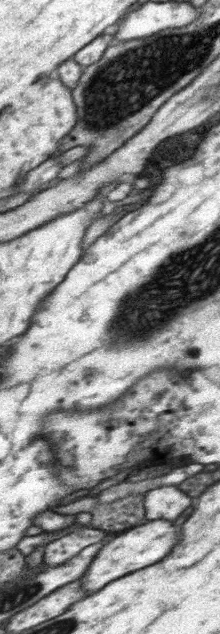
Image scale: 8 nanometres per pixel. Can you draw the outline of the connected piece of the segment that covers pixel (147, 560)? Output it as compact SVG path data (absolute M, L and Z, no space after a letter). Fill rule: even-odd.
M147 521L145 525L138 525L133 529L127 529L125 533L113 537L107 545L101 547L101 551L93 557L91 565L87 567L87 571L83 573L81 581L83 581L83 589L87 589L89 593L101 589L105 583L119 579L135 569L143 569L147 565L157 563L159 559L163 559L169 549L175 543L175 535L177 535L177 527L169 521Z

